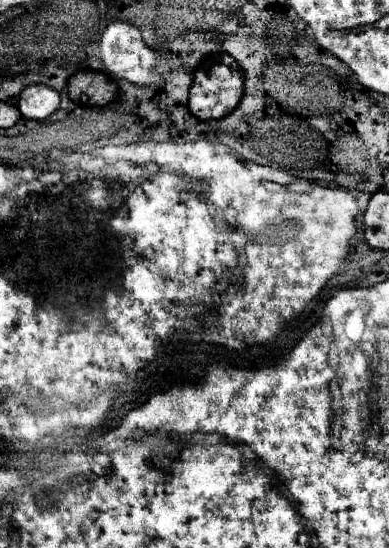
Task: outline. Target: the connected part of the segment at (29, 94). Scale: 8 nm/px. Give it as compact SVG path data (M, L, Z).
M44 84L28 86L18 100L18 110L24 118L44 120L60 108L60 94Z

